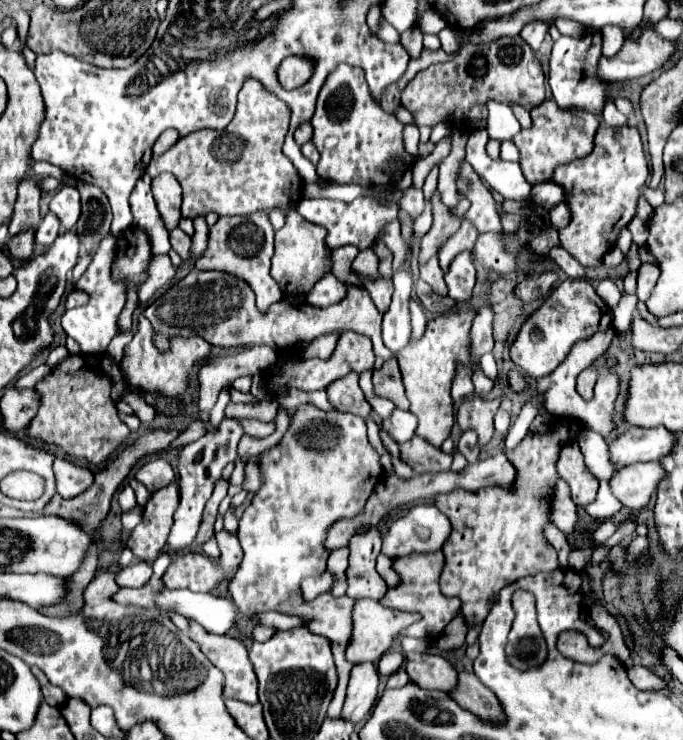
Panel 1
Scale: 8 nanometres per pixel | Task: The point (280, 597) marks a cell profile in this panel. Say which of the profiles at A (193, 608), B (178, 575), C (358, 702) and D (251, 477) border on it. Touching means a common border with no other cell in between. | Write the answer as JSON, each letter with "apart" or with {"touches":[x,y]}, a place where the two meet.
{"A":{"touches":[234,604]},"B":{"touches":[242,557]},"C":{"touches":[346,689]},"D":{"touches":[259,473]}}

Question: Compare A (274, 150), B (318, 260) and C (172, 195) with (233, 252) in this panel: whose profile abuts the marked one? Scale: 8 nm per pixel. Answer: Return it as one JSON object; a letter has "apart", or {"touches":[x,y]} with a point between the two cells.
{"A":{"touches":[245,214]},"B":{"touches":[270,267]},"C":"apart"}

